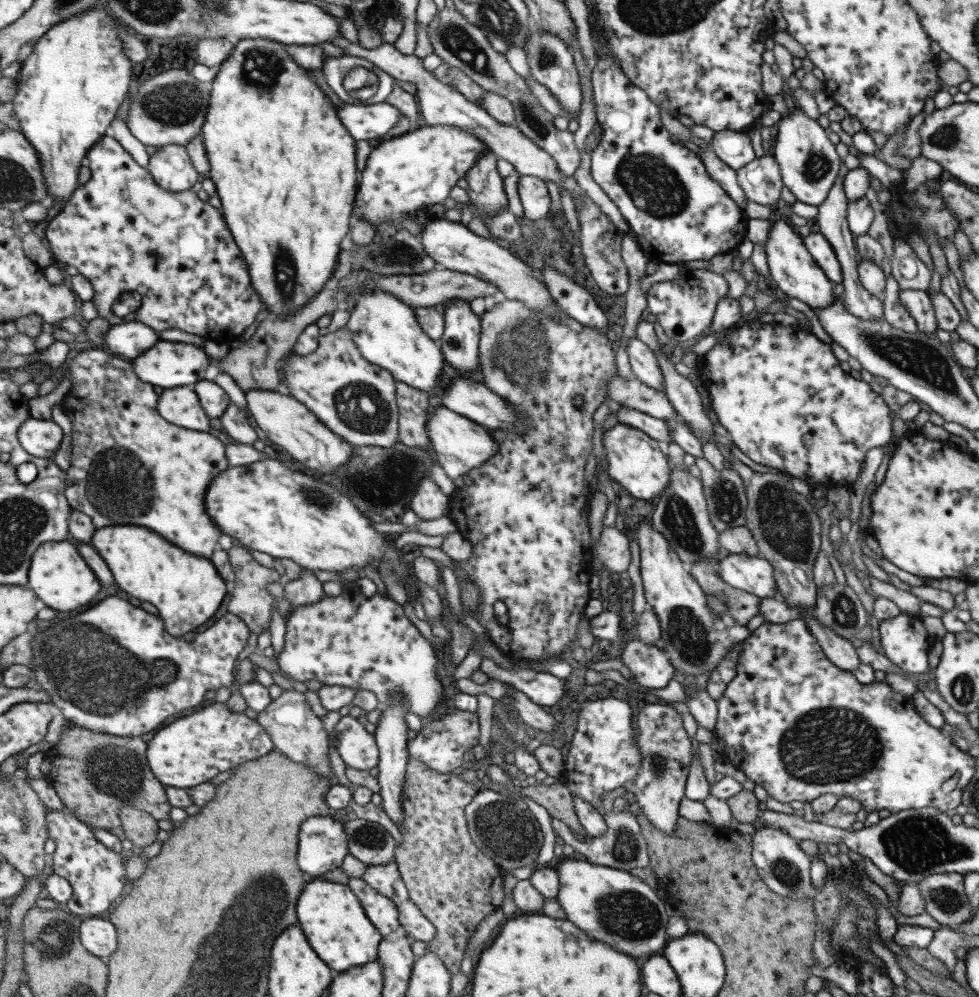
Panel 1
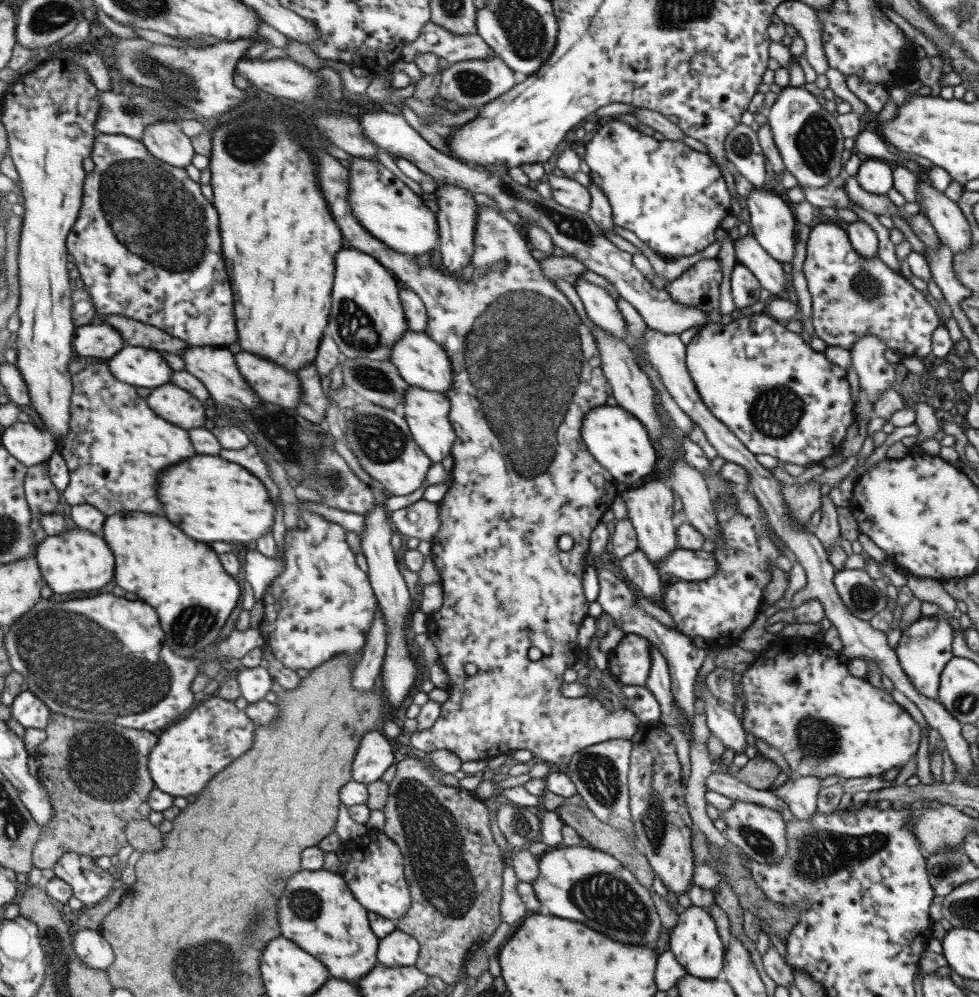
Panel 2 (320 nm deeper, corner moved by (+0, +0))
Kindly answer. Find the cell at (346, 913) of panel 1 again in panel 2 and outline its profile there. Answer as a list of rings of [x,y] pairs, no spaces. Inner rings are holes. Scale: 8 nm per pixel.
[[[319,869],[293,874],[277,904],[277,922],[281,928],[279,934],[293,940],[311,956],[317,956],[333,978],[361,978],[377,963],[379,939],[371,932],[367,911],[355,900],[338,872]]]

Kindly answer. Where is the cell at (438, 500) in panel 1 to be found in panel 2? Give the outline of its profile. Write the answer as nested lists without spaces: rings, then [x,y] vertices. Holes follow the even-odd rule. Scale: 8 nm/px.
[[[359,400],[341,410],[339,421],[349,450],[386,495],[405,496],[419,488],[431,461],[413,442],[408,424],[399,411]]]

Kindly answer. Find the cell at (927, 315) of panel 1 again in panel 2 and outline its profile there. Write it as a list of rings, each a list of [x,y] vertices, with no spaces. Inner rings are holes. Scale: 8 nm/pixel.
[[[835,222],[817,223],[810,228],[805,241],[802,272],[811,298],[812,328],[826,347],[838,346],[849,352],[860,336],[872,334],[885,343],[887,349],[899,350],[903,357],[930,354],[931,332],[940,325],[935,309],[925,301],[921,291],[917,291],[907,278],[889,269],[877,255],[870,259],[858,255],[849,244],[843,225]]]

